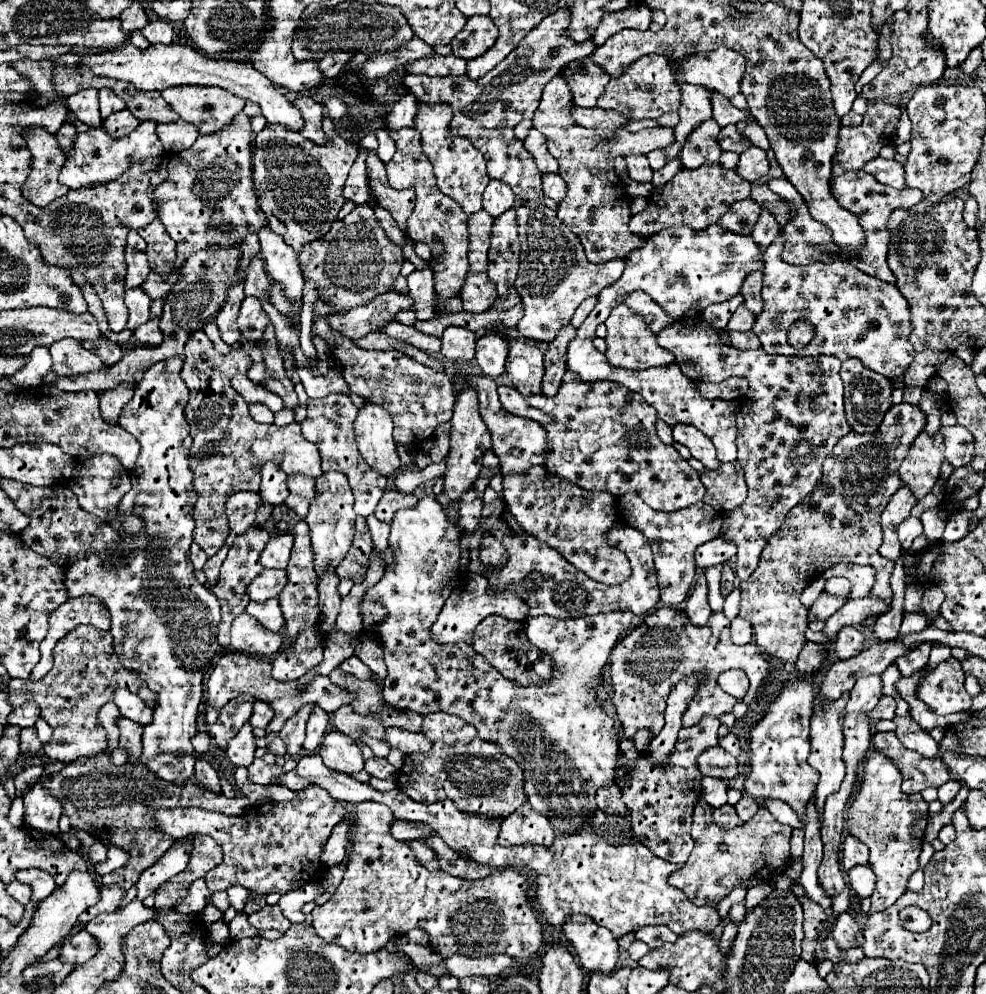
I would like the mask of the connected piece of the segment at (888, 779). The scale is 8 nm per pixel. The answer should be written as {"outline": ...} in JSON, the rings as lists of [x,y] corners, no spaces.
{"outline":[[[871,751],[871,757],[865,761],[859,793],[847,811],[847,827],[849,833],[871,851],[869,865],[877,875],[877,887],[871,895],[871,913],[883,911],[905,893],[909,877],[919,869],[923,833],[927,827],[927,801],[919,793],[905,795],[901,791],[901,773],[895,763],[883,753]]]}

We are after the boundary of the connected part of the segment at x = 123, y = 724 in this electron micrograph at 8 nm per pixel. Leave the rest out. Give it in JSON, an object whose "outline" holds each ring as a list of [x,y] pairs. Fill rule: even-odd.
{"outline":[[[125,717],[119,719],[119,731],[121,731],[121,747],[129,751],[129,761],[137,763],[141,755],[141,731],[143,727],[139,723],[133,723]]]}

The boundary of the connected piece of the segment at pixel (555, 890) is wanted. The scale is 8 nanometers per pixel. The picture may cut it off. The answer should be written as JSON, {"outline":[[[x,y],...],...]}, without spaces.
{"outline":[[[319,755],[301,757],[297,767],[287,775],[281,775],[271,781],[273,785],[285,785],[293,791],[303,791],[309,785],[319,785],[333,799],[347,801],[347,803],[361,803],[361,801],[379,801],[385,803],[393,815],[401,821],[421,821],[435,829],[443,841],[453,847],[455,851],[469,851],[469,857],[477,863],[497,865],[497,867],[519,867],[533,873],[537,883],[537,897],[535,905],[539,907],[543,919],[549,925],[563,925],[575,913],[587,915],[597,921],[601,927],[607,927],[617,939],[635,933],[645,925],[667,925],[675,935],[681,935],[689,929],[701,931],[715,931],[721,925],[721,917],[717,913],[717,905],[695,905],[691,903],[679,889],[667,883],[669,875],[681,865],[673,865],[655,857],[639,839],[621,839],[621,831],[613,831],[617,827],[617,819],[621,819],[621,827],[625,827],[625,817],[603,813],[601,809],[595,811],[593,819],[573,835],[557,833],[549,847],[545,845],[513,845],[503,847],[499,845],[499,827],[501,817],[489,815],[465,815],[453,803],[417,803],[409,799],[403,791],[393,789],[389,793],[375,791],[369,783],[361,783],[351,779],[349,775],[341,775],[339,771],[329,771],[321,763]]]}

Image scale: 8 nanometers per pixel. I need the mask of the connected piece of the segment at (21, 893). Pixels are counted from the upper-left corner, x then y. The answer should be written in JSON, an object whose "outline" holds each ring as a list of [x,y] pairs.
{"outline":[[[19,881],[9,883],[9,885],[7,885],[7,893],[9,893],[15,901],[19,901],[21,905],[27,905],[29,899],[31,899],[31,887],[25,885],[25,883],[19,883]]]}

